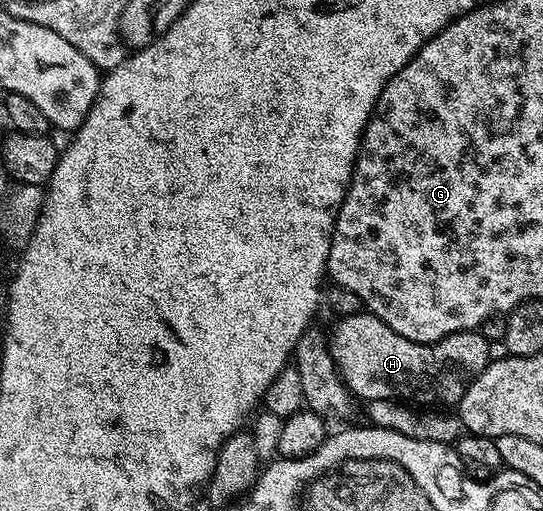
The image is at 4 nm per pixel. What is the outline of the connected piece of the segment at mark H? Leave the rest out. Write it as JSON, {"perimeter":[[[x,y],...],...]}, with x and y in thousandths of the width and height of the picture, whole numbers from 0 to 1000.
{"perimeter":[[[672,607],[652,618],[628,620],[621,632],[615,652],[610,648],[604,658],[611,701],[632,750],[667,787],[738,783],[770,795],[836,795],[855,779],[866,750],[901,716],[906,703],[904,667],[893,665],[880,646],[842,650],[801,673],[768,673],[729,654],[722,638],[700,630],[700,622]]]}

